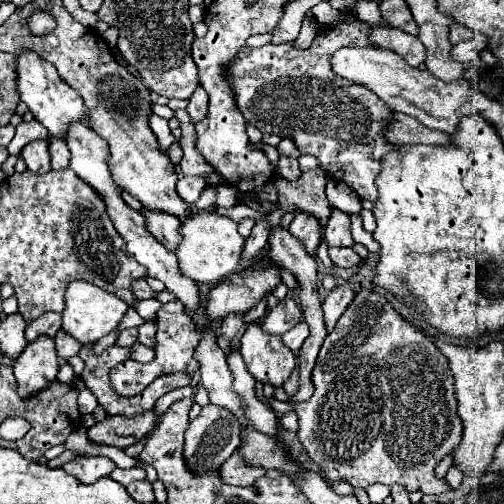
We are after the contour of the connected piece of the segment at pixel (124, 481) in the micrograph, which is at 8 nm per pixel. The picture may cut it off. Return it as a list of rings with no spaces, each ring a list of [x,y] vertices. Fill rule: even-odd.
[[[115,467],[115,469],[111,471],[109,477],[115,479],[117,483],[121,483],[121,485],[127,487],[129,483],[139,481],[139,479],[145,479],[147,475],[145,475],[145,471],[143,471],[141,467],[131,467],[131,469],[119,469],[119,467]]]

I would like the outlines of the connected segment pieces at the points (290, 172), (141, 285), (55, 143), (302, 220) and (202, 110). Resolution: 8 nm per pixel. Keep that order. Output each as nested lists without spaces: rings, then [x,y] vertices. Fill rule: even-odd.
[[[279,155],[279,173],[281,173],[283,177],[289,177],[289,179],[293,179],[293,175],[295,175],[295,177],[299,177],[301,169],[299,169],[297,159],[295,159],[295,157]]]
[[[145,277],[133,281],[133,293],[135,293],[137,299],[153,299],[153,297],[155,297],[155,291],[147,285]]]
[[[49,139],[49,153],[53,169],[65,169],[69,165],[69,149],[67,143],[61,143],[61,139]]]
[[[297,213],[289,225],[289,233],[305,245],[305,249],[311,257],[317,257],[317,247],[321,241],[321,229],[319,229],[319,223],[315,217],[305,215],[305,213]]]
[[[197,87],[189,99],[187,113],[191,115],[191,123],[199,123],[207,117],[207,93],[203,87]]]

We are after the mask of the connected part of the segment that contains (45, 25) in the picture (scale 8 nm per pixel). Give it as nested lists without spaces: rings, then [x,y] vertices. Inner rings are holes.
[[[37,9],[27,19],[27,27],[29,27],[29,31],[33,35],[47,35],[49,31],[53,31],[53,27],[57,27],[57,21],[55,21],[55,17],[49,11]]]

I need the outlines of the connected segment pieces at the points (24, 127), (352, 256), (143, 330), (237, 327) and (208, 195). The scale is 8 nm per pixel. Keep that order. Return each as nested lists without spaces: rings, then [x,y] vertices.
[[[37,119],[33,121],[23,121],[17,125],[17,133],[13,137],[13,141],[9,143],[7,151],[9,155],[19,155],[21,149],[31,143],[31,141],[37,141],[37,139],[45,139],[49,133],[45,131],[45,127],[41,127],[41,123],[37,123]]]
[[[331,247],[329,257],[337,267],[359,267],[363,261],[351,247]]]
[[[155,321],[143,323],[139,327],[139,343],[147,345],[147,347],[153,347],[155,345]]]
[[[243,313],[243,315],[229,315],[229,317],[223,319],[223,323],[221,323],[221,333],[219,333],[217,341],[219,341],[219,347],[221,347],[225,353],[229,353],[233,335],[237,335],[239,331],[245,329],[245,321],[243,321],[243,319],[245,319],[245,313]]]
[[[205,189],[205,191],[201,193],[201,197],[197,199],[197,203],[195,203],[195,209],[197,209],[197,211],[207,211],[207,209],[211,209],[213,205],[215,205],[215,191]]]

